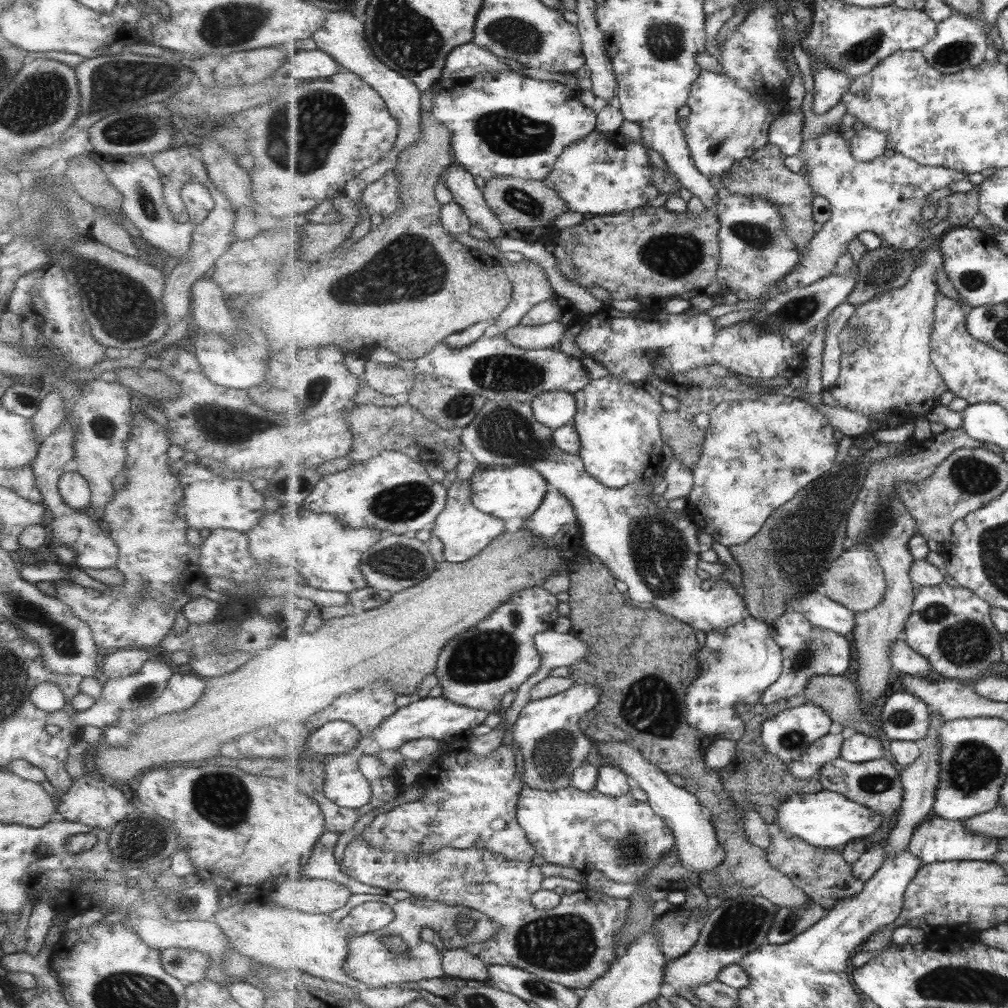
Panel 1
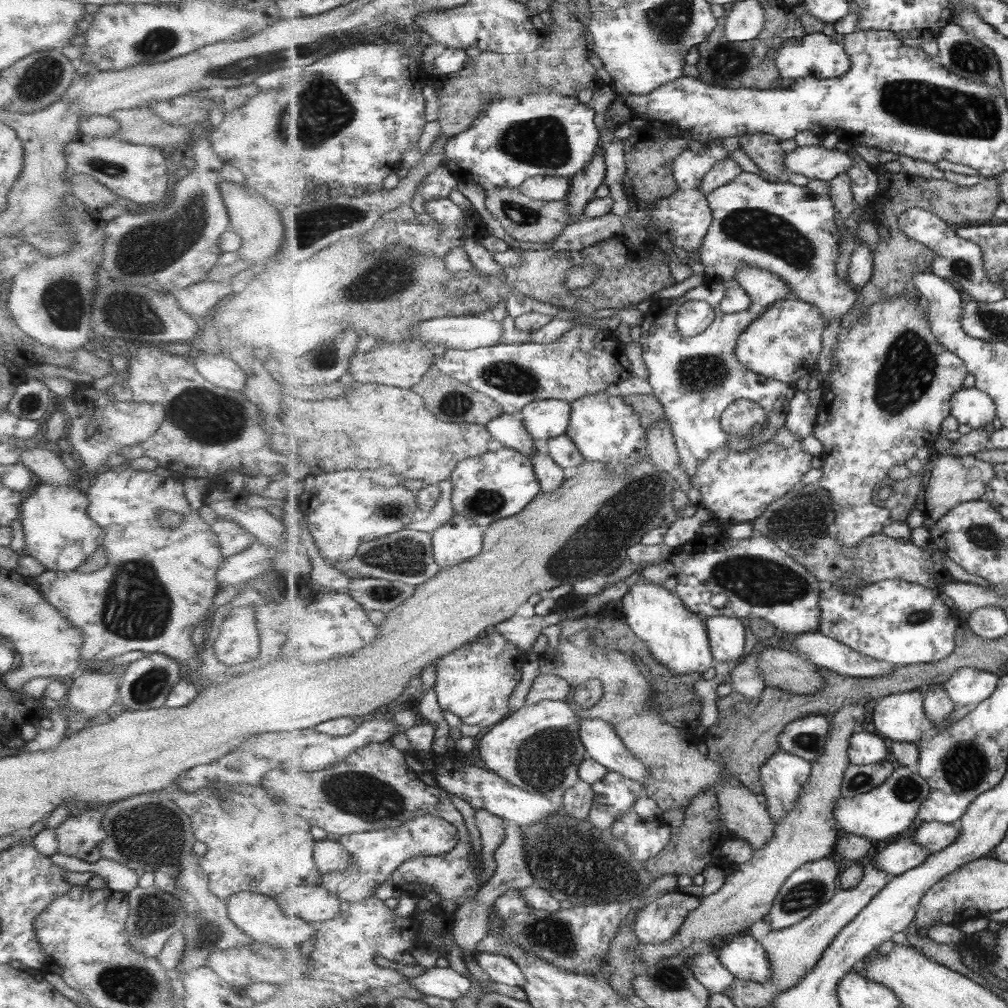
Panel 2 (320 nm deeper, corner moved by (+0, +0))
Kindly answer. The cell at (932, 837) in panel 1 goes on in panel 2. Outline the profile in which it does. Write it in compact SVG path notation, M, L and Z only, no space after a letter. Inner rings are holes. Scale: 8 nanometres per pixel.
M913 835L876 850L878 851L877 869L885 871L891 877L902 876L920 864L925 864L929 855L932 855L928 848L916 843Z

